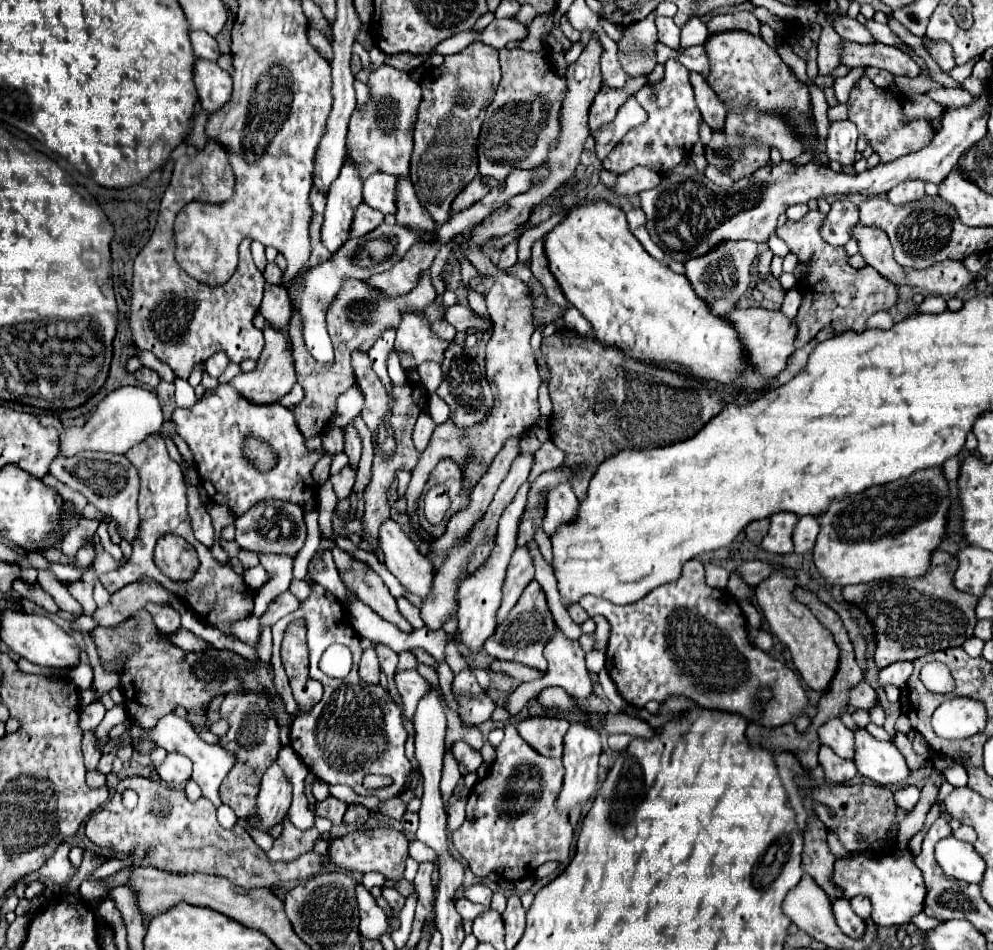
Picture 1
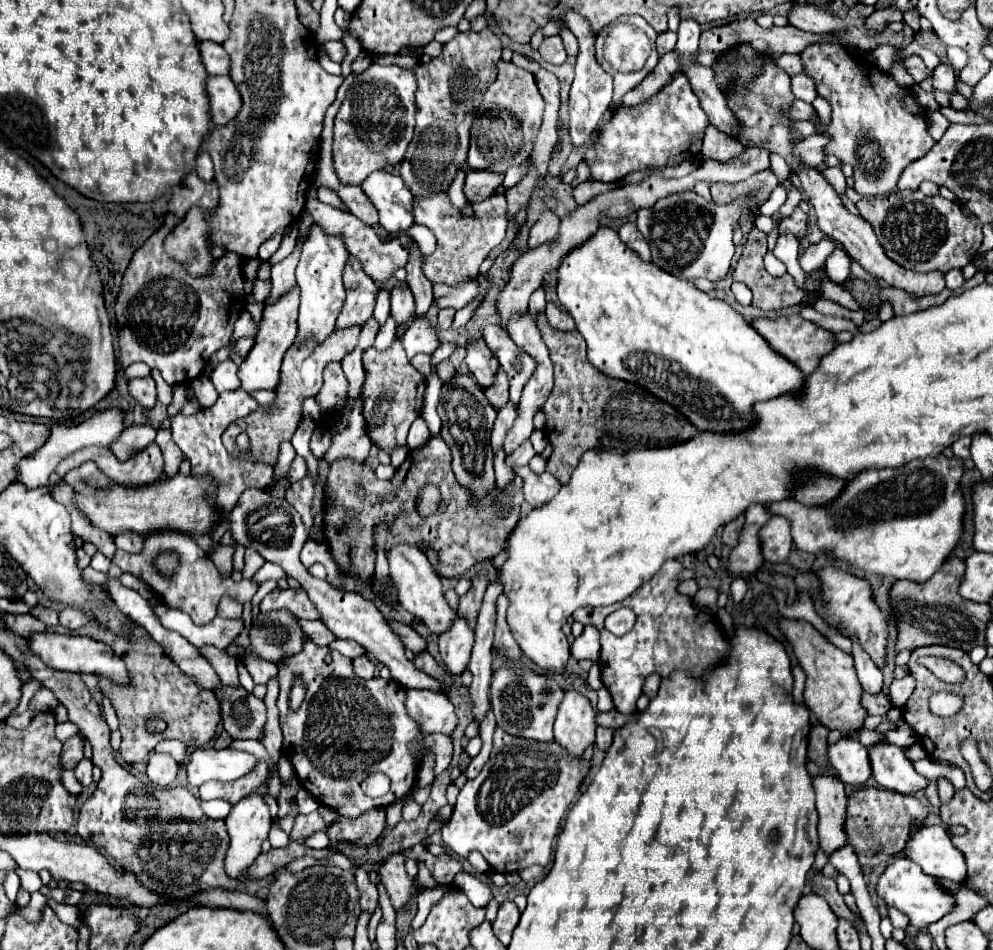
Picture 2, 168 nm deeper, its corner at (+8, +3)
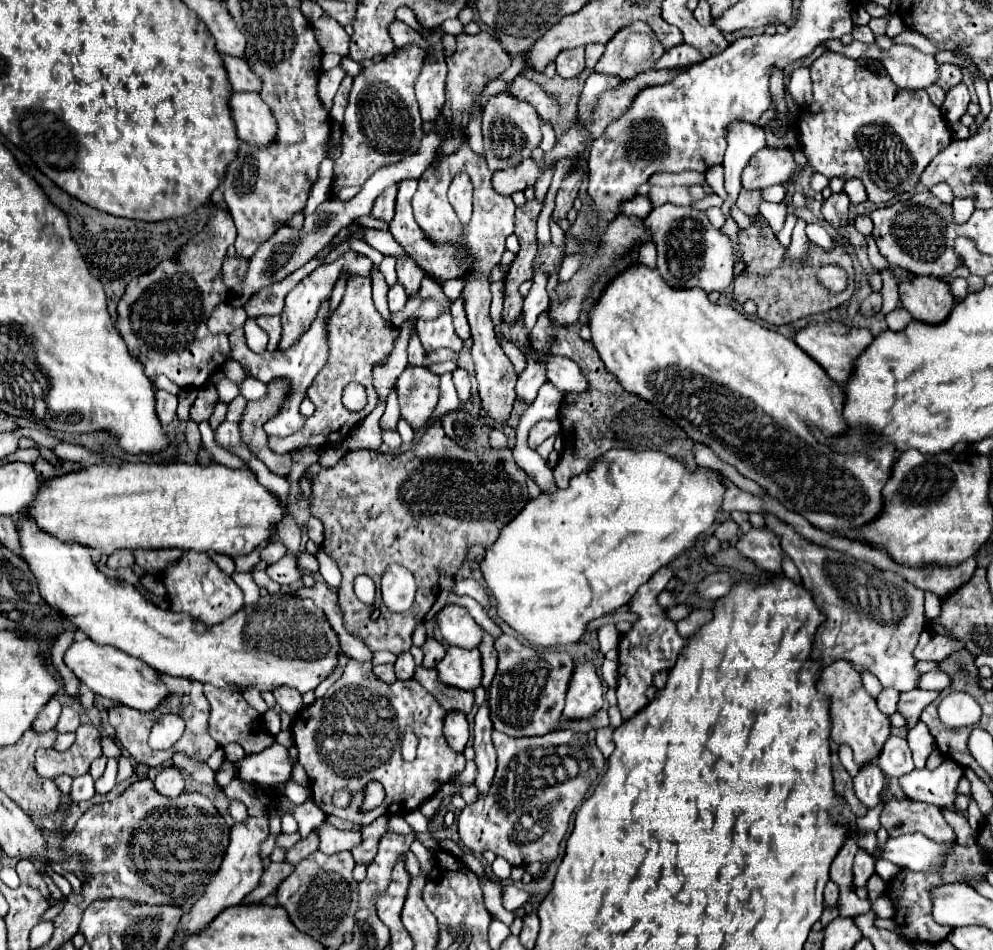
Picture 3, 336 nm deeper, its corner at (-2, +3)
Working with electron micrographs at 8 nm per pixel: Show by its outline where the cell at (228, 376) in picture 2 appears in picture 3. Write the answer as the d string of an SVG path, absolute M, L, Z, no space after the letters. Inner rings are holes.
M226 378L216 388L218 388L218 394L220 394L220 402L224 402L224 404L232 402L232 398L238 396L238 384L234 384L234 382L226 380Z

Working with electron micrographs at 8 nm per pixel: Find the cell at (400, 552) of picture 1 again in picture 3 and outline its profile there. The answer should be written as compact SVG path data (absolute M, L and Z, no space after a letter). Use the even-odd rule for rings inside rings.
M446 606L438 612L438 626L442 630L444 640L450 646L458 648L478 648L482 638L482 628L474 622L474 618L468 614L462 606Z

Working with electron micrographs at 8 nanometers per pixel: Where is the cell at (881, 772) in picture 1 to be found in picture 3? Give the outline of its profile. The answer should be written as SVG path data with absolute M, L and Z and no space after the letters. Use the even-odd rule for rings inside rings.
M944 760L936 770L912 770L900 778L900 786L908 798L934 804L938 808L952 806L958 792L958 782L964 776L956 762Z

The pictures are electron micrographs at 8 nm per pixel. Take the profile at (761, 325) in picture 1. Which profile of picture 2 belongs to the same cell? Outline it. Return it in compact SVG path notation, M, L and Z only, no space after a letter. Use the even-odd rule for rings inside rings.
M794 314L794 316L780 316L780 318L776 318L776 320L770 320L770 318L754 318L750 324L752 324L754 330L768 342L768 346L770 346L772 350L776 350L780 356L784 356L784 358L790 360L794 366L798 366L798 370L800 370L804 376L808 376L808 374L816 368L820 356L828 354L828 352L836 346L834 334L830 334L830 332L826 332L824 328L820 328L820 326L816 326L816 324L808 322L808 320L804 320L804 318L798 316L798 314Z

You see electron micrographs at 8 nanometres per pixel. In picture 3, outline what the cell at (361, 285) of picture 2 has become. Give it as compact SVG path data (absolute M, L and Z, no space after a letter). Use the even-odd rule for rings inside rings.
M354 276L346 282L346 294L338 306L338 310L332 314L328 322L328 362L324 364L324 370L314 378L312 386L308 388L308 398L312 398L316 412L312 418L306 420L304 430L296 432L294 436L286 438L276 438L268 436L268 446L276 454L286 454L294 448L302 446L314 446L314 448L324 448L328 444L344 442L352 428L360 424L376 406L378 394L376 388L372 386L372 366L378 366L384 362L388 356L388 350L392 350L392 342L396 340L396 328L392 328L372 306L372 292L370 292L370 278ZM356 380L366 386L368 392L368 404L360 412L348 412L342 404L342 390L344 386Z

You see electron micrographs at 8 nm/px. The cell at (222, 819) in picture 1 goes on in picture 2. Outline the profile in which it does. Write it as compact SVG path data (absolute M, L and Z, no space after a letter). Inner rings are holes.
M210 800L210 802L200 802L204 814L208 818L214 818L214 820L224 820L230 812L230 804L224 802L224 800Z

